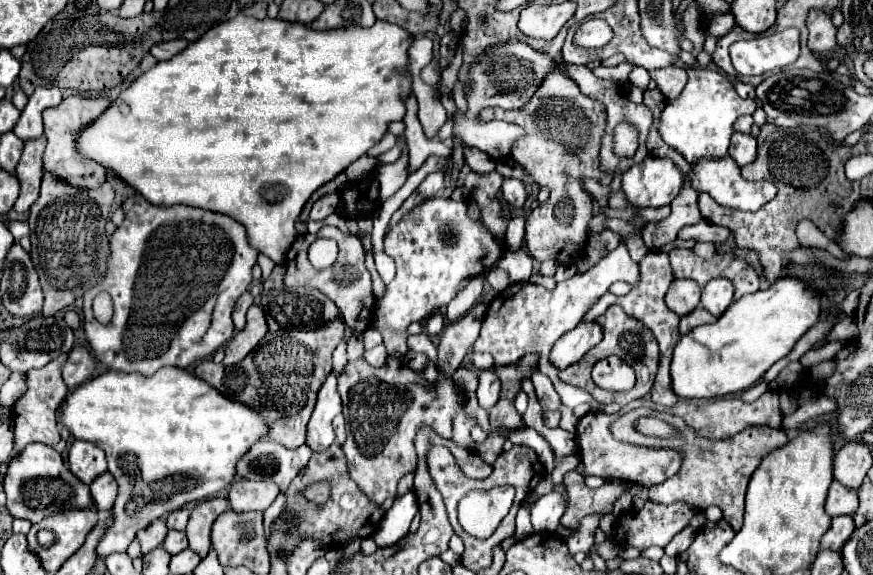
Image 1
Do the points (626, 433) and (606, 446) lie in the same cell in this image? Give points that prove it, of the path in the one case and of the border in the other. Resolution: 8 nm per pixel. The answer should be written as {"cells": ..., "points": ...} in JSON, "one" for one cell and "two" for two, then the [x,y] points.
{"cells":"two","points":[[622,415],[610,425],[610,431],[615,440],[647,448],[673,449],[678,451]]}

